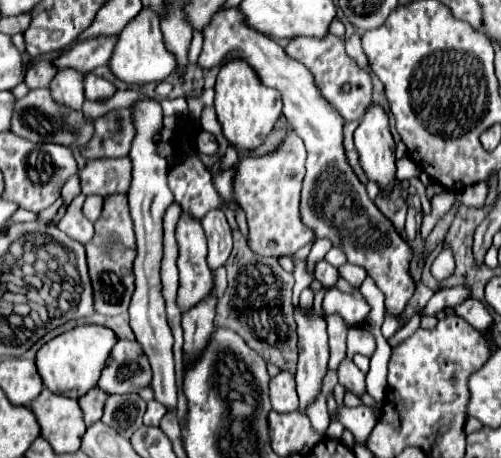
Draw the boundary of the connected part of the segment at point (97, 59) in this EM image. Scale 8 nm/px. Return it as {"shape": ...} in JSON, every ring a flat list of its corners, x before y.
{"shape":[[90,40,90,44,76,44,64,56,56,58,52,62,52,66,56,70,72,68,82,74,92,72,98,66,108,64,114,44,116,44,116,40]]}

